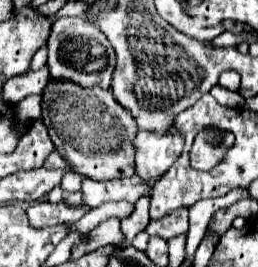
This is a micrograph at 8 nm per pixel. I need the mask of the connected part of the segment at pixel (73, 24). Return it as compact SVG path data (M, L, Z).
M58 17L52 25L52 35L48 39L48 69L50 75L74 79L80 87L102 87L108 89L112 81L112 73L116 67L114 47L108 43L106 35L98 31L84 17Z

